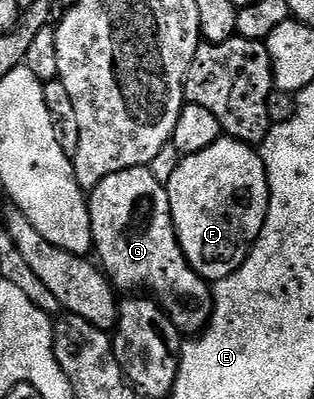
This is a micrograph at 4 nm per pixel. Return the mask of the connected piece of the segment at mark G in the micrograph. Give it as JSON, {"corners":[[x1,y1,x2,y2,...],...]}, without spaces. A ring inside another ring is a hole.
{"corners":[[132,166,99,180,99,184,88,191,93,250,100,269,118,291,144,291,161,307,168,325,170,322,185,336,193,336,209,324,213,292,210,283,189,267,173,232,169,191,162,183,161,186,157,183,151,171,143,166]]}

